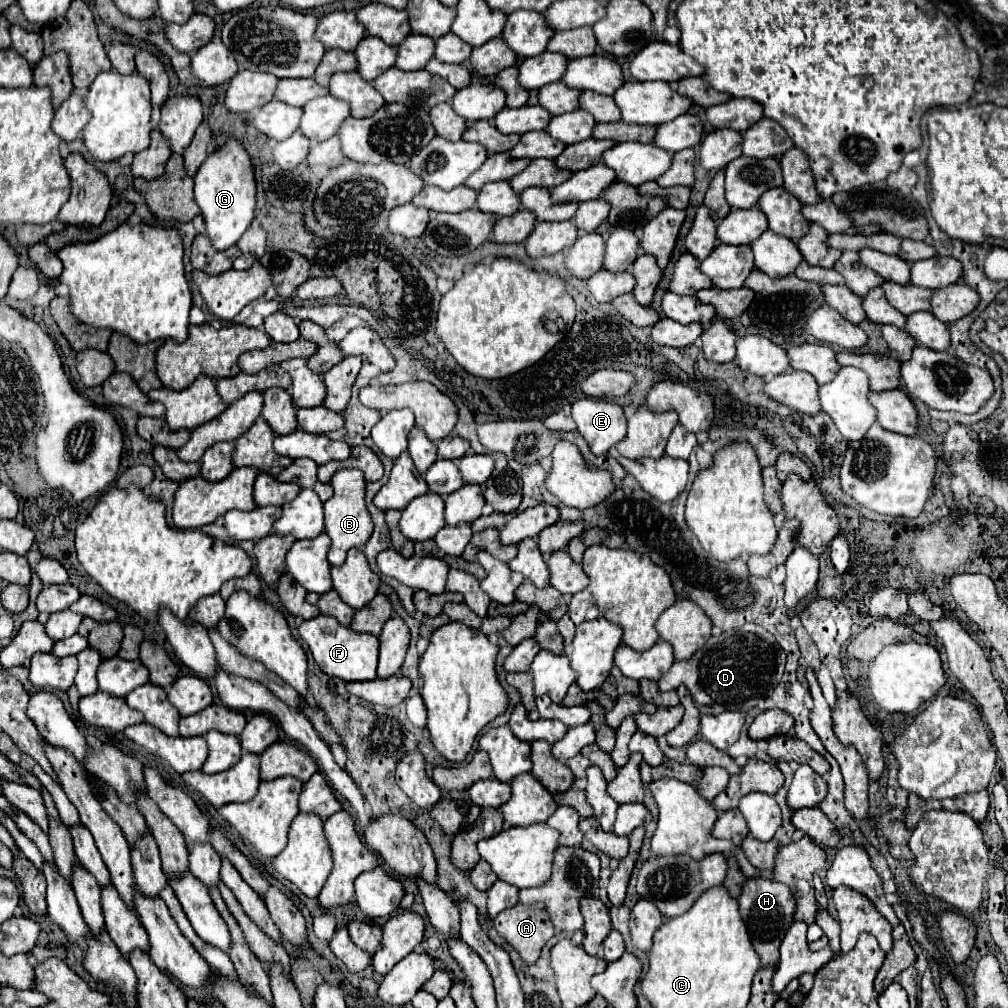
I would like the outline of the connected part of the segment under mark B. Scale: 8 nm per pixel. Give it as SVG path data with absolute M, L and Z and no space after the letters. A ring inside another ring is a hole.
M342 469L334 473L332 477L332 487L334 495L324 503L324 515L326 515L326 533L332 539L332 547L328 551L328 561L330 565L342 565L346 561L346 553L352 547L362 547L368 539L370 533L374 531L374 523L370 519L370 513L366 509L366 481L360 469Z

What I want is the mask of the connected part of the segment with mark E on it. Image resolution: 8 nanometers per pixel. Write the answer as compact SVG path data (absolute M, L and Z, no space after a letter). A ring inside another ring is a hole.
M592 397L578 399L572 405L572 417L594 455L606 453L626 435L624 409L616 401L598 401Z

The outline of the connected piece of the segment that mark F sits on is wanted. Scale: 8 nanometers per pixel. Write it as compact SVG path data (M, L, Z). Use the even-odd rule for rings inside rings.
M318 615L314 619L304 621L298 627L298 633L310 647L314 661L320 665L320 669L326 675L340 677L344 681L370 681L376 677L376 665L378 665L378 637L376 635L356 633L354 629L344 627L338 621L334 621L334 617L326 617L326 615Z

